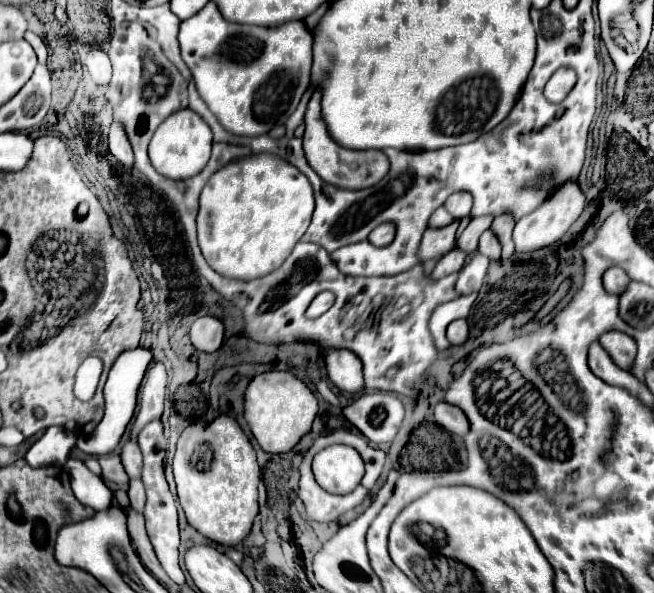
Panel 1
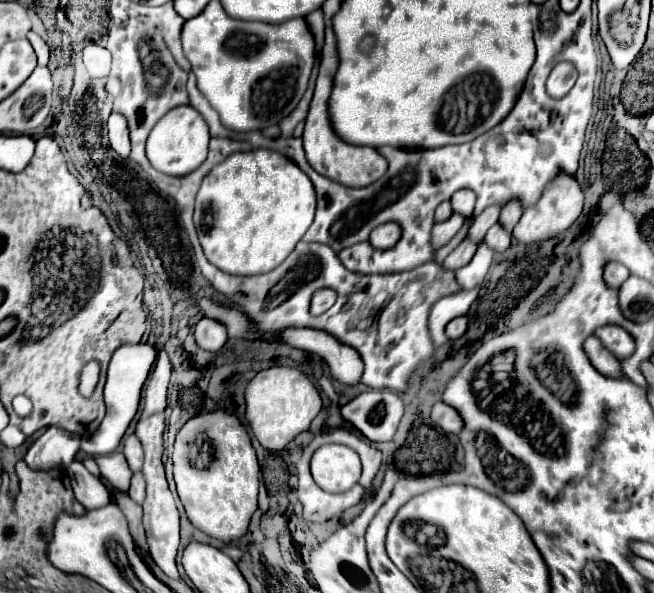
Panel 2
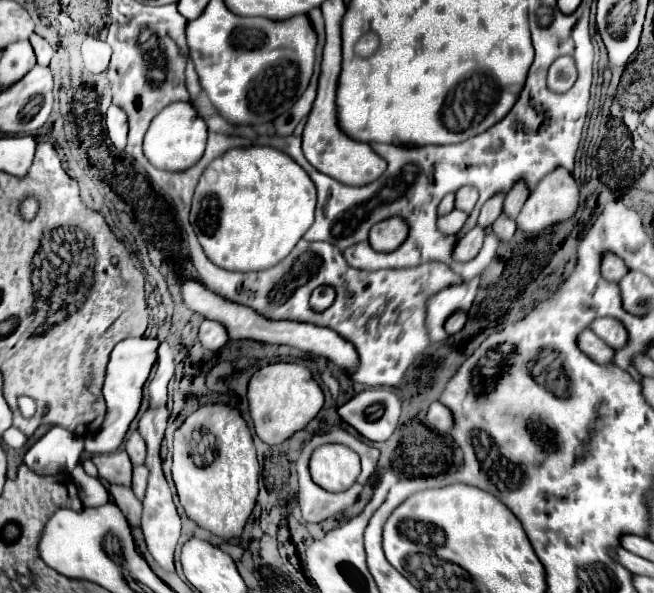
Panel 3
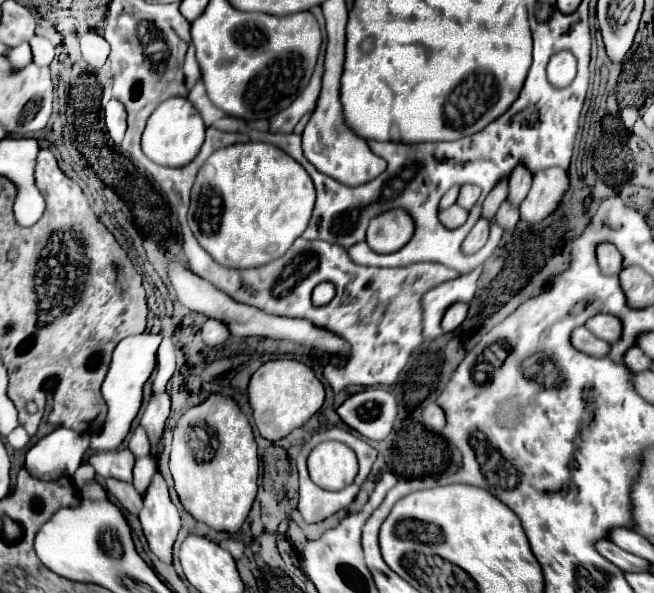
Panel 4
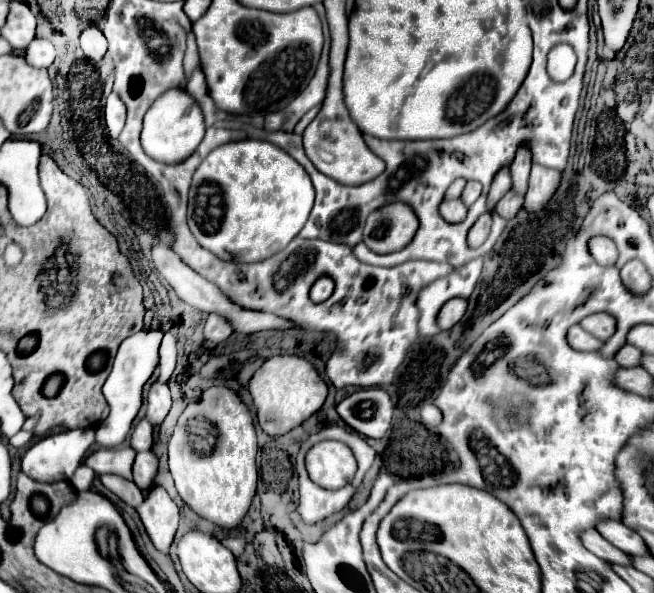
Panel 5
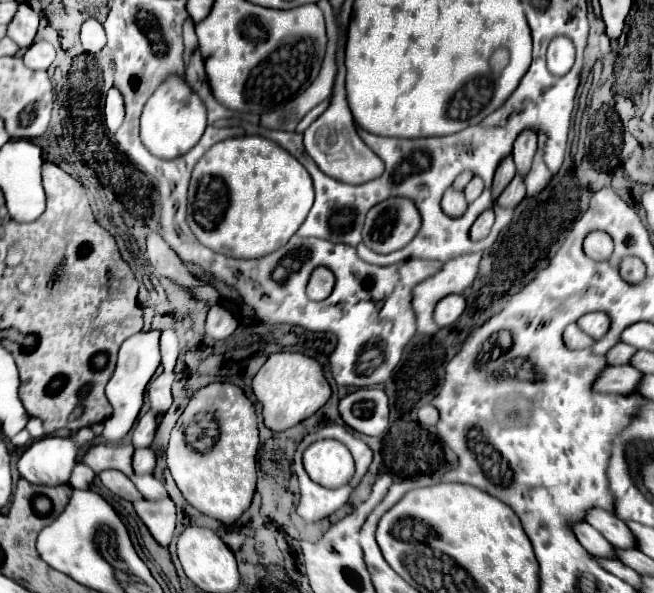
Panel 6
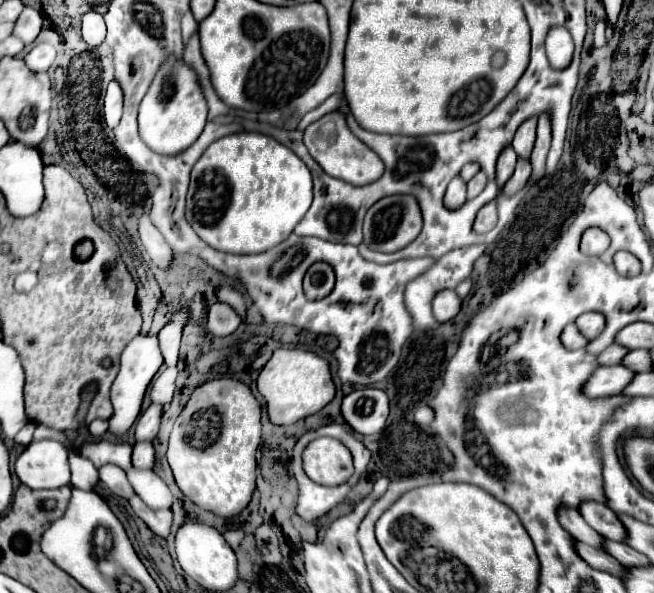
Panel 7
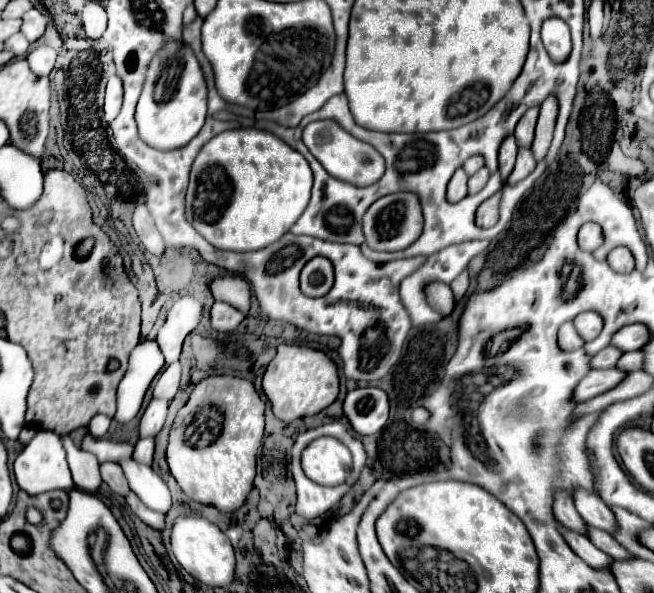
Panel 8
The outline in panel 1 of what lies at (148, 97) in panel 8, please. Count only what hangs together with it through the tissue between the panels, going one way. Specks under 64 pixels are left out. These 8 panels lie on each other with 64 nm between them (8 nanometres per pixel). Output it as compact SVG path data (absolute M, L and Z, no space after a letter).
M184 108L180 112L174 112L168 116L156 130L148 154L150 162L156 168L158 174L170 178L170 180L188 180L190 176L196 176L202 172L202 168L208 164L212 152L212 130L208 124L190 108Z

